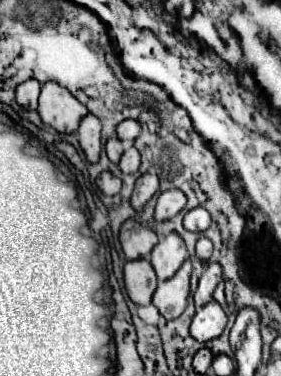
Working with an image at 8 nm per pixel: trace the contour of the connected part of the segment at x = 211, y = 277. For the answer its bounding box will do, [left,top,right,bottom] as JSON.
[194,262,222,306]

